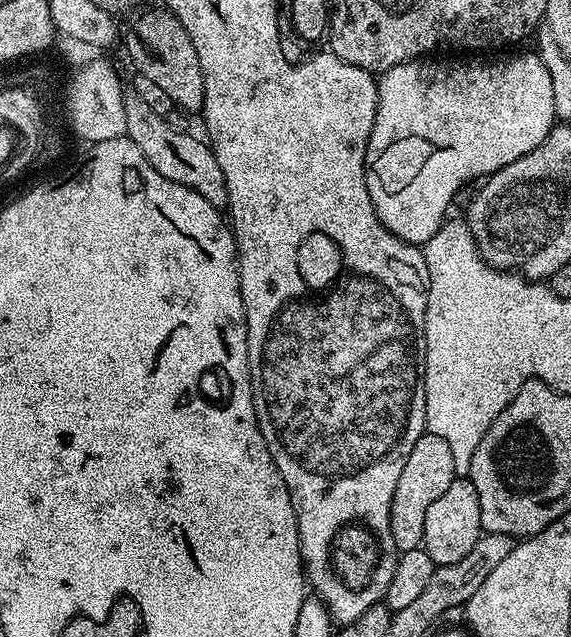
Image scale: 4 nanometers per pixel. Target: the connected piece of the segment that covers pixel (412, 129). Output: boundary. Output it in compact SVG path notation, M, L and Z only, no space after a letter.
M517 54L514 58L501 58L498 62L433 62L437 60L414 60L404 62L395 68L384 71L377 78L377 111L375 112L375 124L371 128L369 137L369 151L365 153L365 179L367 180L367 192L371 196L371 204L379 216L379 220L399 240L410 242L412 246L421 246L429 242L435 232L445 221L449 205L453 197L464 188L468 182L476 183L496 170L502 170L507 164L519 160L521 156L527 156L543 140L555 125L555 96L551 96L551 72L543 64L540 54Z

